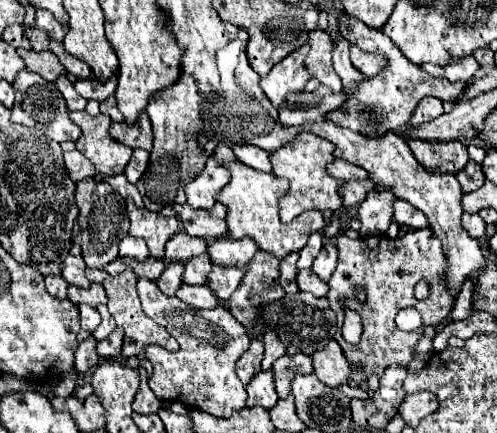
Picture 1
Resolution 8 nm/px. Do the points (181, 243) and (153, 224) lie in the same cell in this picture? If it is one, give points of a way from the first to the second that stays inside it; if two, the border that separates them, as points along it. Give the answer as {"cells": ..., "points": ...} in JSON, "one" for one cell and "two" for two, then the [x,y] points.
{"cells":"two","points":[[164,259],[166,245],[168,244],[168,241],[173,236],[175,236],[175,234],[178,234],[182,229]]}

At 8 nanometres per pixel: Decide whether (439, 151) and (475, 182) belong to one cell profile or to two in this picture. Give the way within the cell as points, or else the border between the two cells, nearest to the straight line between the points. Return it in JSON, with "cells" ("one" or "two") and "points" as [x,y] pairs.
{"cells":"two","points":[[455,175],[457,174],[457,172],[460,172],[465,167],[465,164],[467,164],[467,162],[470,160]]}

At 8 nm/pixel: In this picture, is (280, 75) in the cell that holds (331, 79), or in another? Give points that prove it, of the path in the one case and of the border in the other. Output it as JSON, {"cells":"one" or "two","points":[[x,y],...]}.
{"cells":"two","points":[[307,44],[310,46],[310,50],[307,54],[307,57],[305,58],[304,67],[305,70],[312,77]]}

